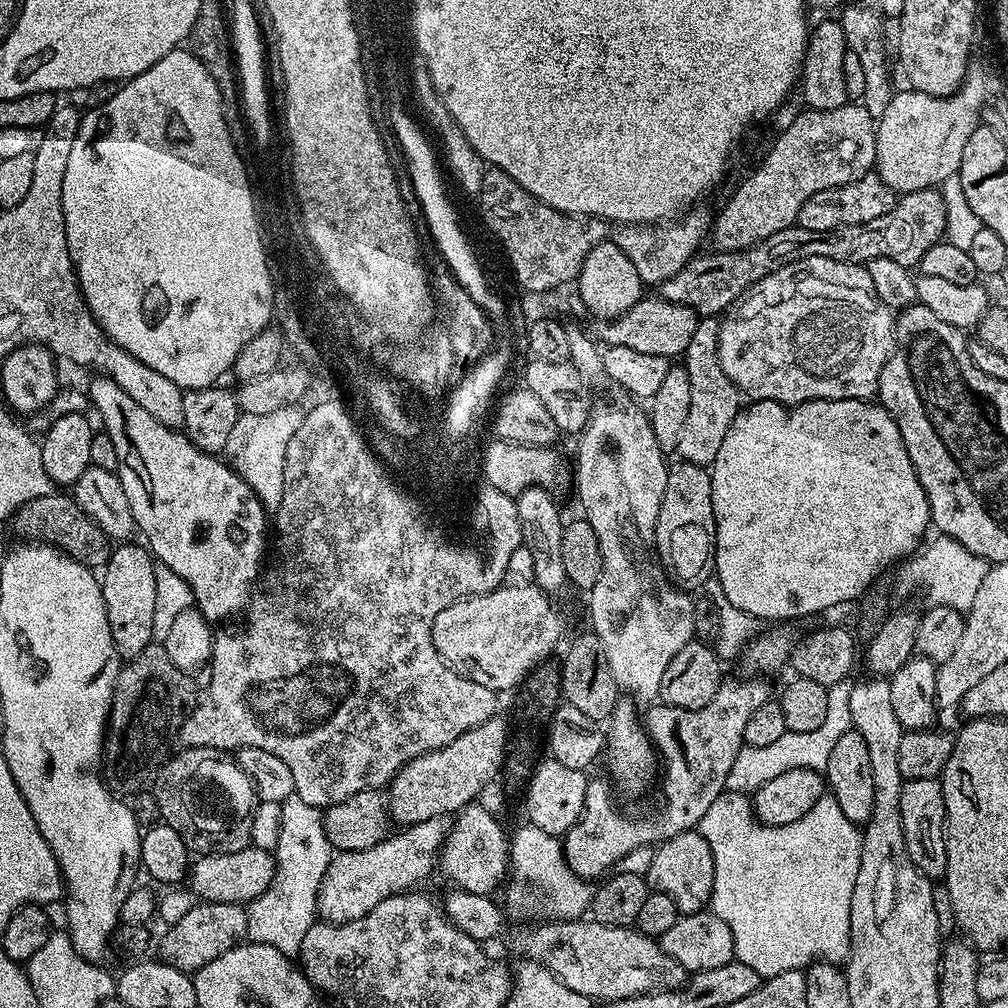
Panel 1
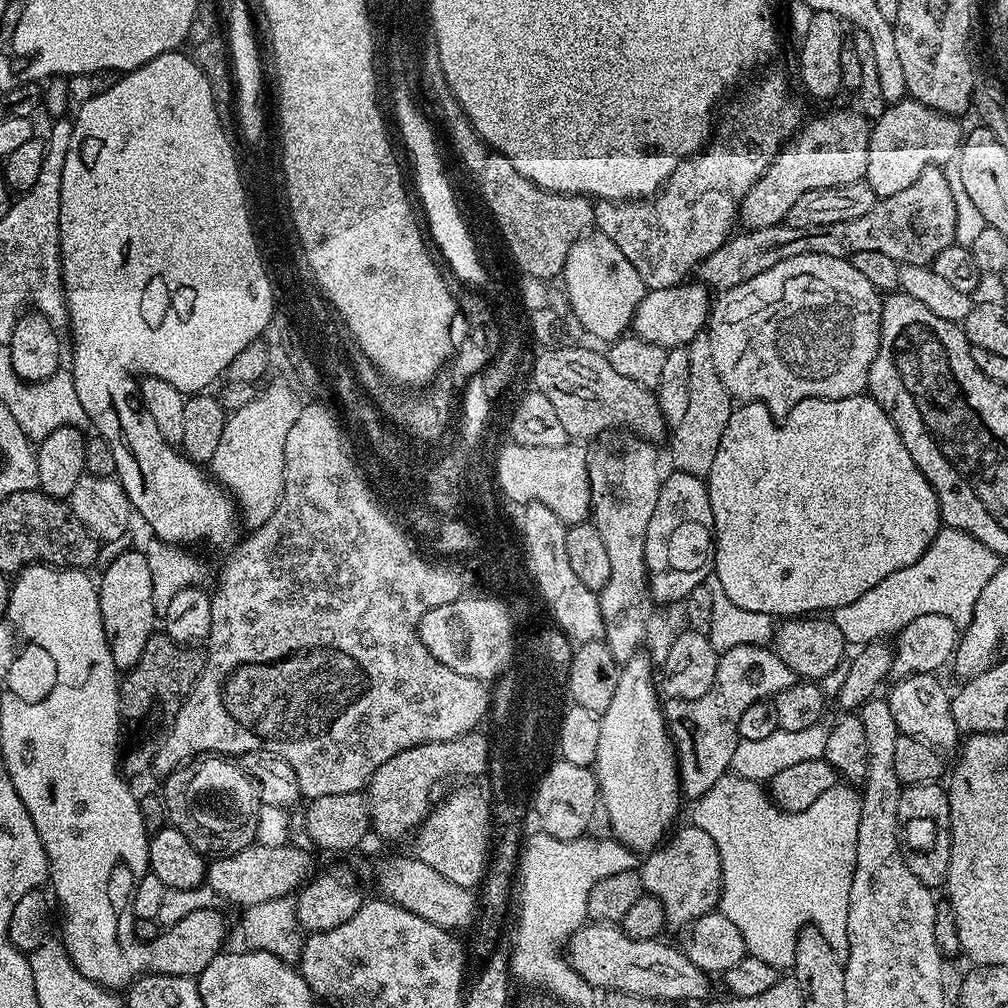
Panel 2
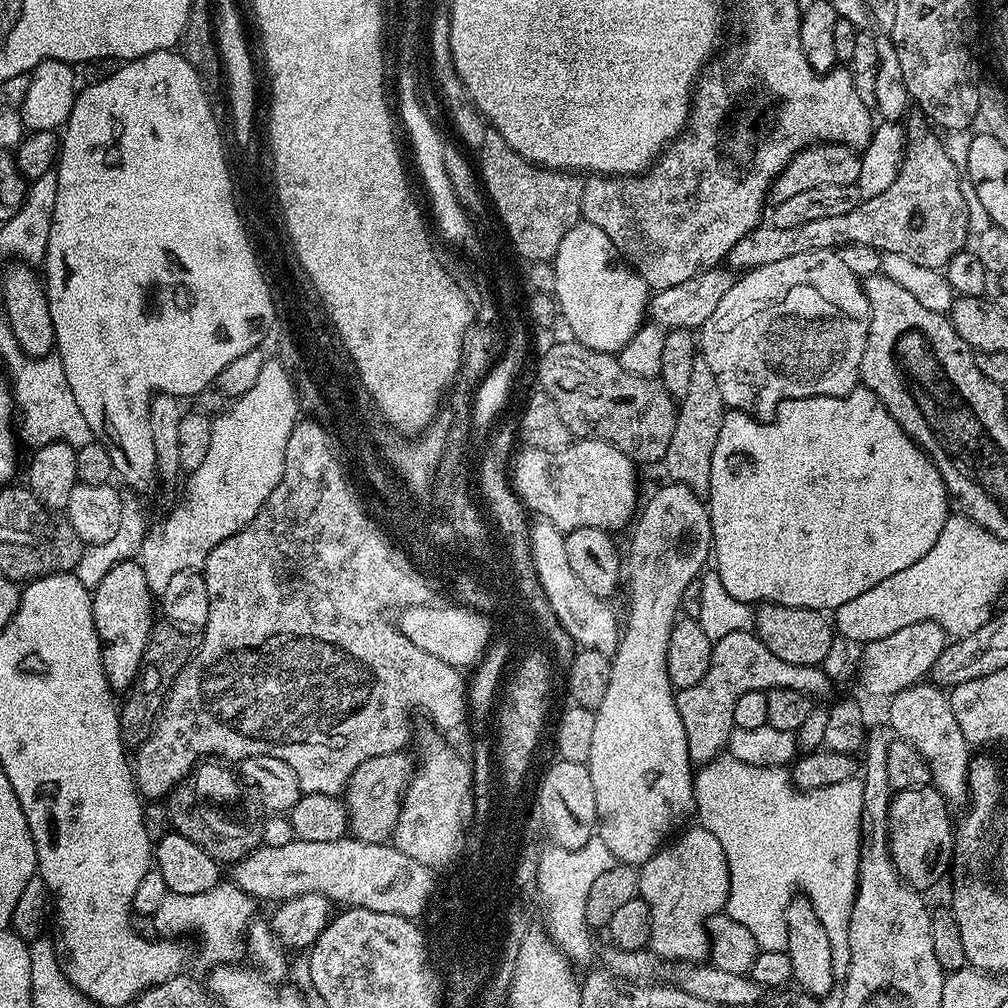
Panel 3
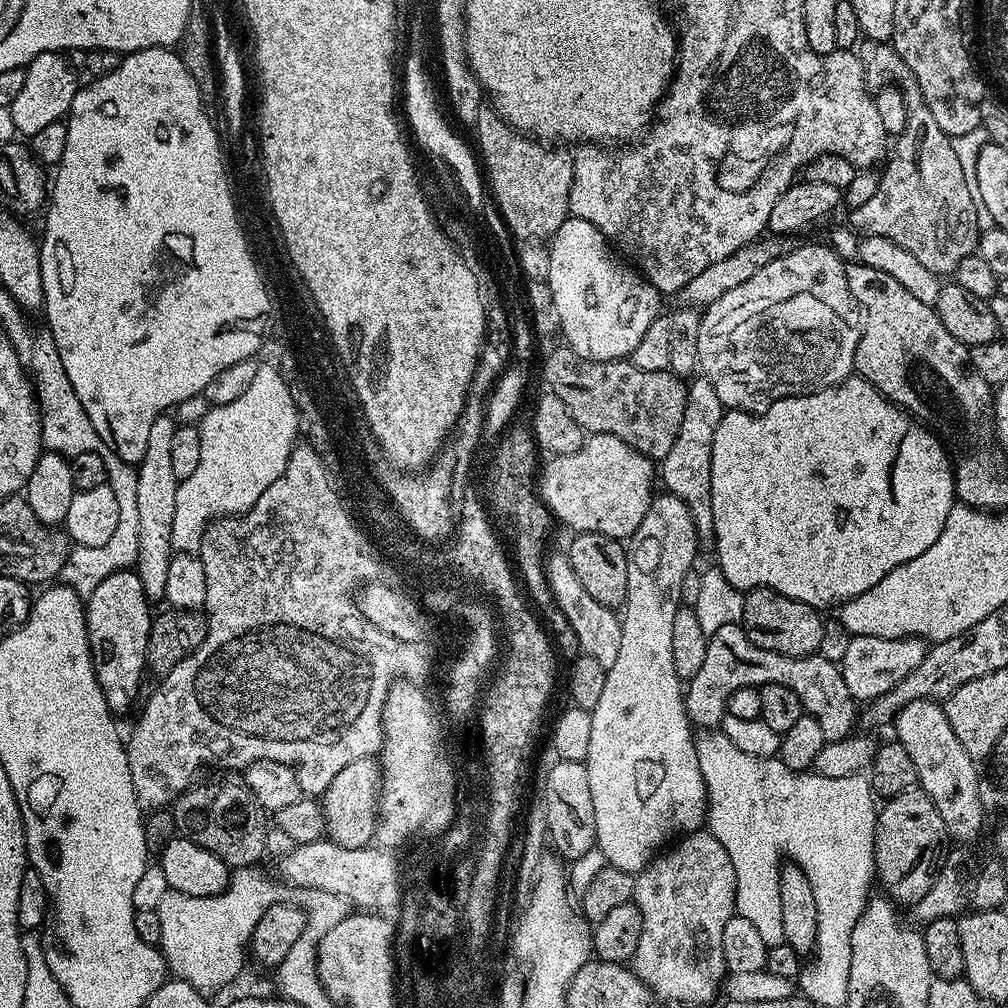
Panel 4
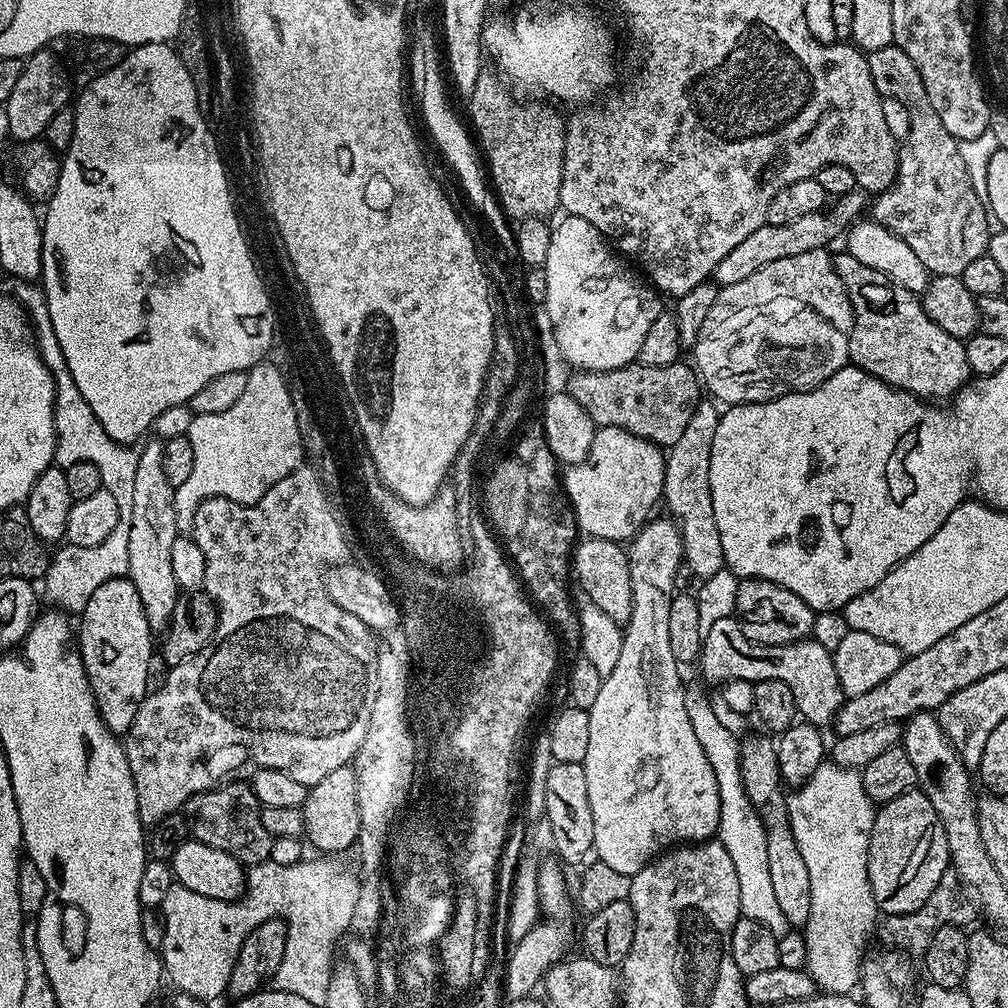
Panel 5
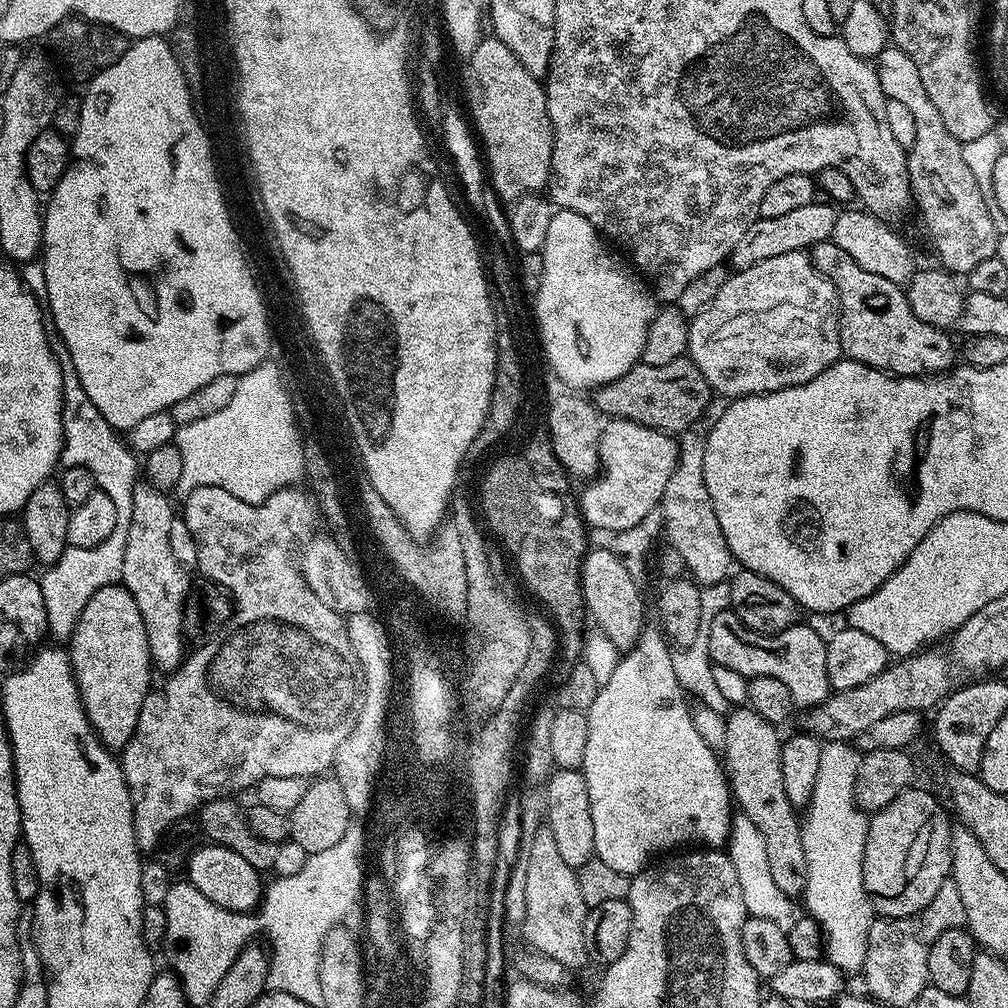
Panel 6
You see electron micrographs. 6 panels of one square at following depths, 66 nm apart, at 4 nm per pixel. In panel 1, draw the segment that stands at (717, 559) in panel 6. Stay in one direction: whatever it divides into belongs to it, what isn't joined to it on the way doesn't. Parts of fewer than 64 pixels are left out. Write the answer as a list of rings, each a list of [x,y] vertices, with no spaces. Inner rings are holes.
[[[701,319],[690,339],[689,348],[682,355],[682,367],[686,374],[690,374],[690,410],[686,413],[686,426],[682,426],[675,455],[691,464],[712,465],[714,458],[718,458],[718,449],[722,446],[722,438],[726,438],[726,430],[730,430],[730,422],[734,422],[742,407],[740,389],[730,382],[730,378],[726,378],[726,370],[722,370],[718,362],[719,333],[719,319]]]

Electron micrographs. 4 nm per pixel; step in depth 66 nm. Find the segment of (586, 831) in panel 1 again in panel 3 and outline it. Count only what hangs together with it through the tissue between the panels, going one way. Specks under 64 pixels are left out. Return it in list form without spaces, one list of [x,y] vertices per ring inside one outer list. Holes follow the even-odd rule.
[[[755,631],[732,632],[717,639],[712,645],[710,670],[706,670],[706,678],[676,692],[678,714],[686,730],[688,753],[693,765],[706,765],[727,749],[732,729],[736,727],[734,702],[738,702],[742,694],[750,694],[750,690],[767,692],[769,688],[789,688],[817,698],[826,695],[832,686],[834,680],[824,673],[822,667],[782,661],[760,641]]]

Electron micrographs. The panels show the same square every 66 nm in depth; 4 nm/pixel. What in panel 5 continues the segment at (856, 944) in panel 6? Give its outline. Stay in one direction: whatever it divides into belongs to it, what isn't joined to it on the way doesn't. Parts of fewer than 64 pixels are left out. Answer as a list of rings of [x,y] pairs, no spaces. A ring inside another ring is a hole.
[[[831,762],[820,764],[812,777],[793,792],[796,793],[788,796],[790,826],[798,842],[798,850],[802,850],[802,858],[806,858],[806,870],[810,870],[812,875],[812,913],[806,925],[806,971],[817,989],[848,994],[855,984],[857,987],[861,983],[866,959],[864,947],[868,944],[868,935],[873,935],[878,924],[876,899],[868,877],[870,834],[874,830],[877,809],[866,794],[863,775],[855,768],[839,768]]]

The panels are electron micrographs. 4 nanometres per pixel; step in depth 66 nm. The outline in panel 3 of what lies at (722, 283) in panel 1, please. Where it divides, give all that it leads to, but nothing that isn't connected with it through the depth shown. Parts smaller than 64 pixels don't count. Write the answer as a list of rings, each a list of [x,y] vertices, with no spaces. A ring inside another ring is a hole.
[[[924,124],[907,133],[907,147],[897,177],[878,197],[863,201],[860,207],[847,214],[834,214],[834,218],[817,218],[803,226],[758,226],[738,238],[738,242],[734,242],[726,257],[727,267],[732,270],[747,270],[778,262],[781,258],[790,258],[793,254],[823,248],[835,249],[847,243],[861,243],[862,246],[870,246],[881,253],[906,254],[906,258],[922,262],[922,266],[943,269],[950,258],[954,258],[954,254],[965,251],[967,244],[964,243],[967,240],[969,243],[969,197],[962,183],[962,173],[956,169],[954,162],[950,162],[945,141],[941,137],[939,140],[935,131],[928,132],[929,125]]]

